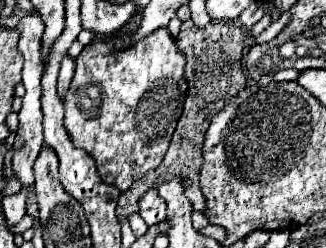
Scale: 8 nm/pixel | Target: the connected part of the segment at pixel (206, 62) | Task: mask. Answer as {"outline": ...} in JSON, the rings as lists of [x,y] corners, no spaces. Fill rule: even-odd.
{"outline":[[[186,20],[180,28],[180,34],[176,38],[178,50],[186,56],[186,78],[188,78],[188,96],[184,102],[184,112],[178,120],[178,126],[174,130],[170,148],[162,160],[162,164],[146,172],[138,182],[132,184],[130,190],[120,194],[118,200],[118,220],[124,220],[132,212],[138,212],[140,198],[148,192],[148,188],[156,188],[162,182],[168,180],[182,180],[184,194],[190,200],[192,208],[196,212],[204,210],[204,196],[200,192],[198,184],[198,172],[202,166],[202,144],[206,128],[232,96],[236,96],[246,86],[246,74],[242,70],[242,50],[244,50],[244,32],[236,22],[210,22],[204,28],[196,28],[192,20]]]}

